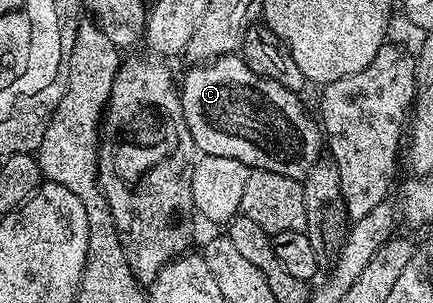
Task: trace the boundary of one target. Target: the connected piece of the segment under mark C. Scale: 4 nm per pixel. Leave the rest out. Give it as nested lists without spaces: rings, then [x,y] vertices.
[[[238,53],[222,54],[210,62],[192,65],[190,69],[183,82],[181,78],[179,99],[189,136],[193,136],[196,151],[200,155],[229,157],[239,160],[251,170],[277,172],[281,176],[300,180],[306,178],[307,173],[321,161],[319,149],[324,149],[325,138],[320,123],[312,115],[312,119],[307,115],[306,108],[299,103],[300,95],[296,91],[286,90],[273,80],[257,76],[244,64]]]

